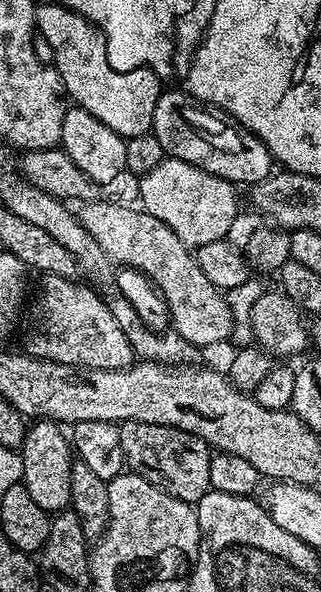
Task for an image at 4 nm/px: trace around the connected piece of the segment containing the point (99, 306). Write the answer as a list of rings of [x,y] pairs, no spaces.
[[[45,274],[38,279],[39,287],[35,290],[35,299],[30,299],[29,309],[25,314],[27,327],[23,330],[22,349],[35,358],[53,360],[70,366],[88,366],[98,370],[124,370],[136,361],[129,340],[125,340],[125,332],[113,320],[113,312],[105,305],[102,298],[90,285],[82,286],[75,278],[66,278],[56,274]]]

